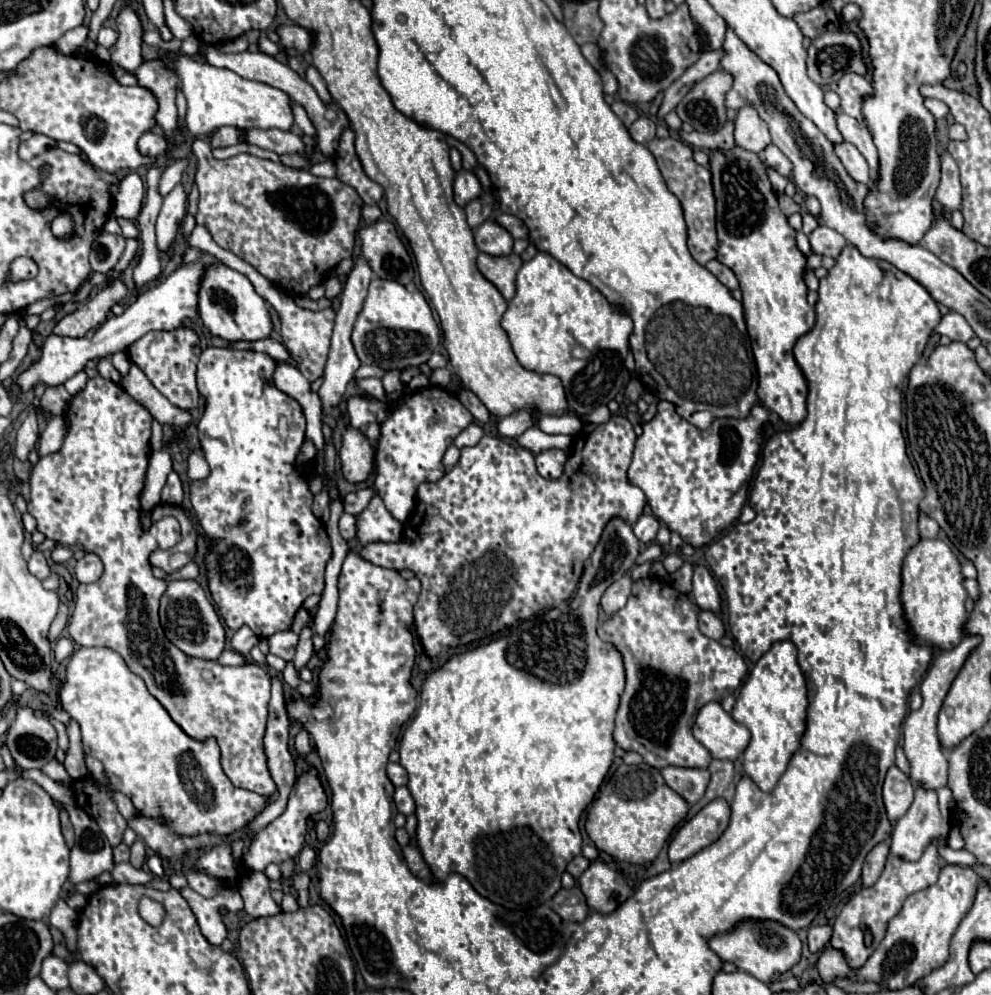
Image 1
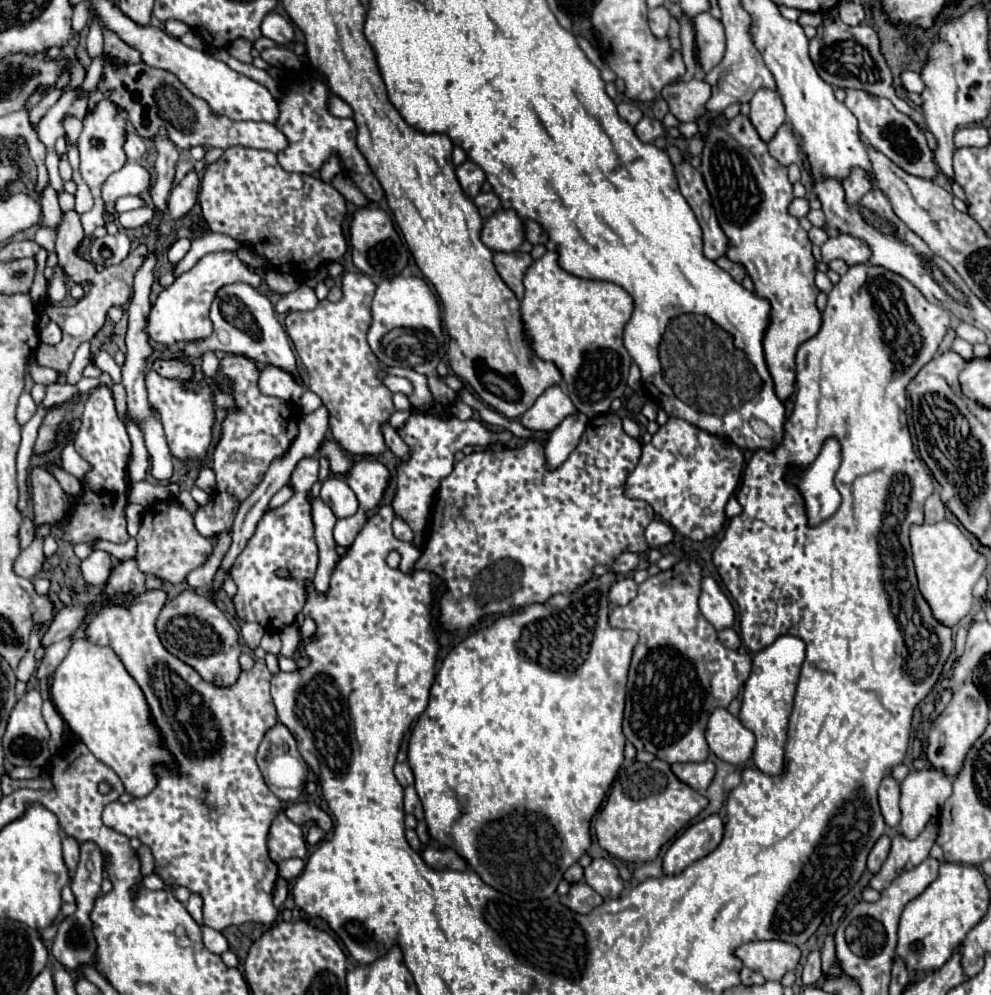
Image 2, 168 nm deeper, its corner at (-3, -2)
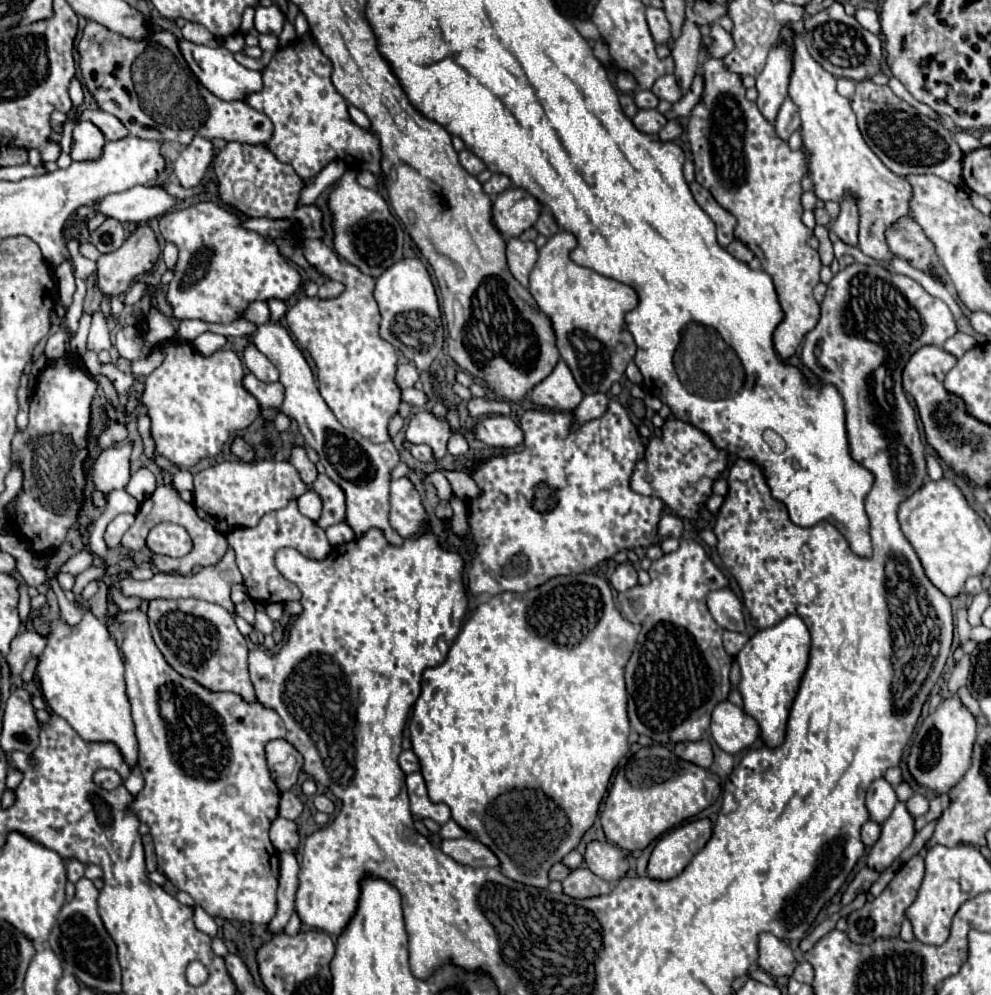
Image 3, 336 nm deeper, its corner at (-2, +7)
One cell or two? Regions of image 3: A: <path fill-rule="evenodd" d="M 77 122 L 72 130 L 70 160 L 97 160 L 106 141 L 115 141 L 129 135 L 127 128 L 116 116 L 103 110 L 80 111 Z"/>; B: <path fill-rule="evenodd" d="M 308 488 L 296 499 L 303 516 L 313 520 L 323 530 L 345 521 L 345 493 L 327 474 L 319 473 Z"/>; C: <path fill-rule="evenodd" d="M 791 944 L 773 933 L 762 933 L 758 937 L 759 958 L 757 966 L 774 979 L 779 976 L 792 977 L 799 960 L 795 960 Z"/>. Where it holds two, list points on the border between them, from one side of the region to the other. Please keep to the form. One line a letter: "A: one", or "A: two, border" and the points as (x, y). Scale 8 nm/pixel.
A: two, border (80, 121), (90, 121), (100, 131), (105, 141)
B: two, border (308, 489), (314, 491), (321, 502), (322, 507), (317, 522)
C: one

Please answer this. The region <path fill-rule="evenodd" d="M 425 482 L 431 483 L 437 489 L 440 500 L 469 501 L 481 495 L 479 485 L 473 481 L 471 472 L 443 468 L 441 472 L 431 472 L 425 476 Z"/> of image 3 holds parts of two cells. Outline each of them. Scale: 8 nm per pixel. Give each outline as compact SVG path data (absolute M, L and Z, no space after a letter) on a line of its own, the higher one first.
M443 468L442 471L451 485L455 500L469 501L481 495L479 485L473 481L471 472L462 469L446 470L445 468Z
M436 471L431 472L431 474L427 474L427 476L425 476L425 482L431 483L433 486L435 486L437 489L436 494L440 500L453 500L454 495L452 494L451 485L449 484L446 476L443 475L443 471Z

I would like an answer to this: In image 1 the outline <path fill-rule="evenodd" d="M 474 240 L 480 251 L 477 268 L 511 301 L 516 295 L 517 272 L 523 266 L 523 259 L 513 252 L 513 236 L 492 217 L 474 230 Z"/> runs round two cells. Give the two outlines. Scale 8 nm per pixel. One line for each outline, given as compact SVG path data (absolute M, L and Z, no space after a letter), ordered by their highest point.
M493 217L474 230L474 240L480 252L494 257L510 255L513 252L513 236Z
M479 252L477 257L477 268L499 289L506 301L511 301L516 295L516 276L521 266L523 259L514 252L498 257Z

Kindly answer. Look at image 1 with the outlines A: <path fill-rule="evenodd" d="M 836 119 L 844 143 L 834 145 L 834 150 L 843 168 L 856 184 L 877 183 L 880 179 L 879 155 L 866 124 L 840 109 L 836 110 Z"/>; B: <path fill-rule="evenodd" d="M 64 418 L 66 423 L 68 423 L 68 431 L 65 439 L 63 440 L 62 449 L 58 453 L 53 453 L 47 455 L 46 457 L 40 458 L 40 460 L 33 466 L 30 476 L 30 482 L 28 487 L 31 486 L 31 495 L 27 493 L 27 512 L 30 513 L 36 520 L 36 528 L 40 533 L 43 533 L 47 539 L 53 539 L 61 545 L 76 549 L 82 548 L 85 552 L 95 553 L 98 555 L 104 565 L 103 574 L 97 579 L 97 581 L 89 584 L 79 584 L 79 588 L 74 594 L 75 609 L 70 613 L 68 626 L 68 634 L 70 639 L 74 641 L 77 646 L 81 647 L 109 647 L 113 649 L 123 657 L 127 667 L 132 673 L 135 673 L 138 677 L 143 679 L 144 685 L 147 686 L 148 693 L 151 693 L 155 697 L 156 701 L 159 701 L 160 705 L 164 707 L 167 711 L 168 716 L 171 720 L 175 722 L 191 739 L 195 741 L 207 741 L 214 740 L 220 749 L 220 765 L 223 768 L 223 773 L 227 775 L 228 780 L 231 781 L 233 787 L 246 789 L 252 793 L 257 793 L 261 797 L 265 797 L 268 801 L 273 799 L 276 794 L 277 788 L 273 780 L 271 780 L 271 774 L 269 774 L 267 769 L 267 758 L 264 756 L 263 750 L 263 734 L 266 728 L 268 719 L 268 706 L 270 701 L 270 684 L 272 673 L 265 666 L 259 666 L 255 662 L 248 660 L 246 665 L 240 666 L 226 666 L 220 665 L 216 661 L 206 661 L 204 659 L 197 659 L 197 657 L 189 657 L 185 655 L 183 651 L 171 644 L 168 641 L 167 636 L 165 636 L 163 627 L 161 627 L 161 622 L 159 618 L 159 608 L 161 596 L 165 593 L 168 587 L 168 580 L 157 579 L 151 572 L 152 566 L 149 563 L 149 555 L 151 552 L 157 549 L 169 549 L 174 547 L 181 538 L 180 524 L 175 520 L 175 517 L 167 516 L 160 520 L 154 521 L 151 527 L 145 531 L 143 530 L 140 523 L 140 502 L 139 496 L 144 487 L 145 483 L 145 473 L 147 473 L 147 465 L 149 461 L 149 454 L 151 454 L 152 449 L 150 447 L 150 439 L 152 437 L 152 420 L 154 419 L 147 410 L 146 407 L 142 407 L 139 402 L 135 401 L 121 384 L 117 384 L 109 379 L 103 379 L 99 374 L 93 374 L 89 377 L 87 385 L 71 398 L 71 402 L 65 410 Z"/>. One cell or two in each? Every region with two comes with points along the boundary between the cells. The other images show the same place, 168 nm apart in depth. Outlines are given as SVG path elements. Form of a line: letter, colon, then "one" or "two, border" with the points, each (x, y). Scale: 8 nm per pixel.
A: two, border (844, 142), (850, 142), (865, 159), (871, 182)
B: one

